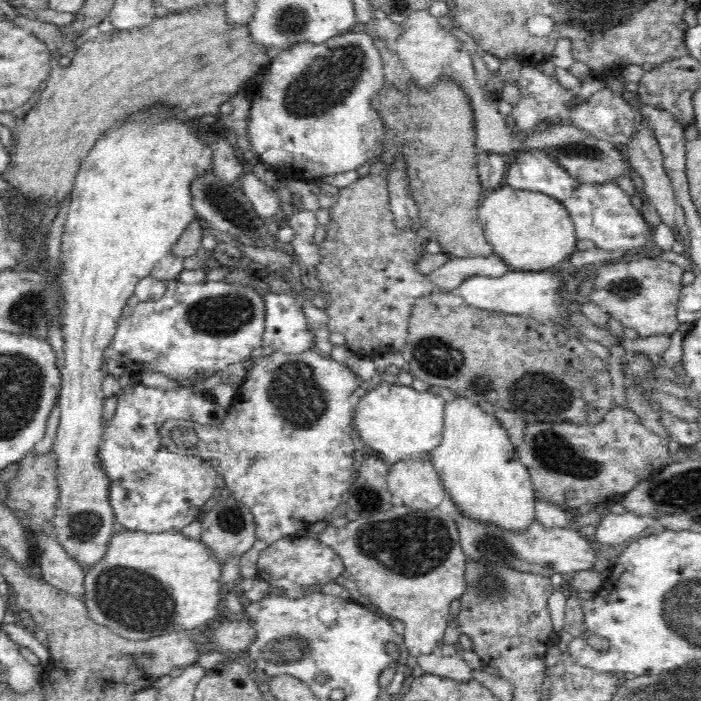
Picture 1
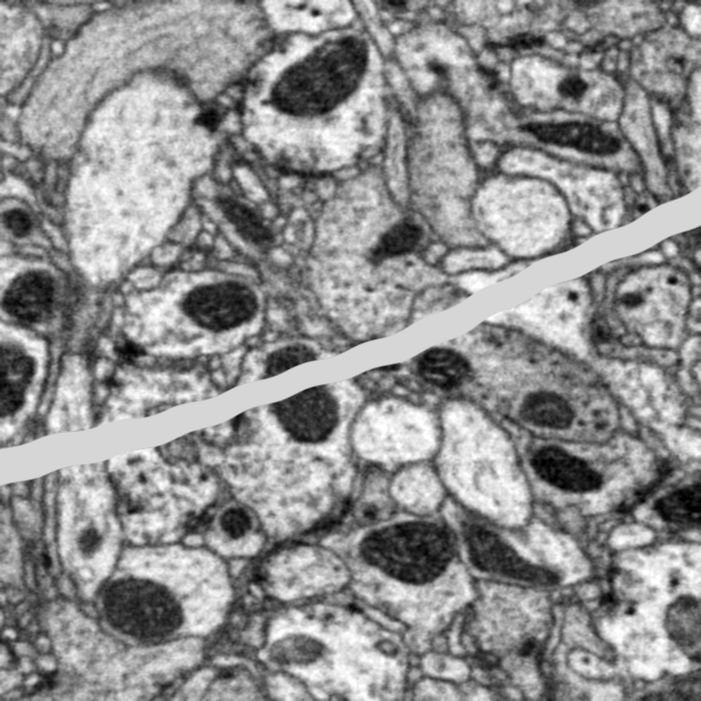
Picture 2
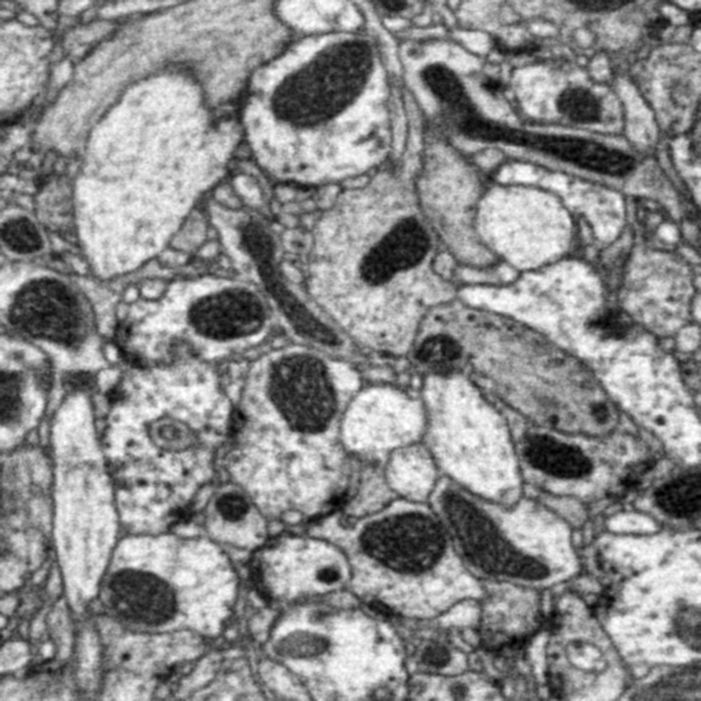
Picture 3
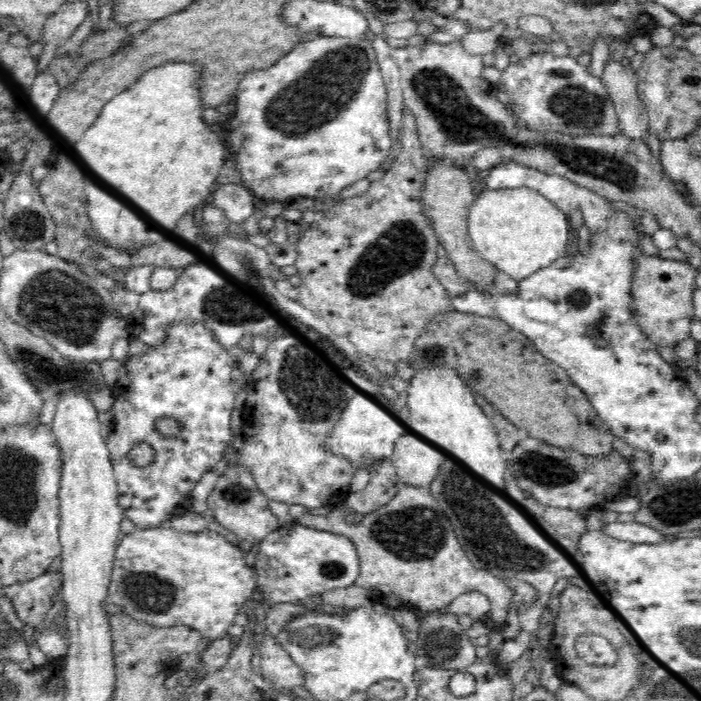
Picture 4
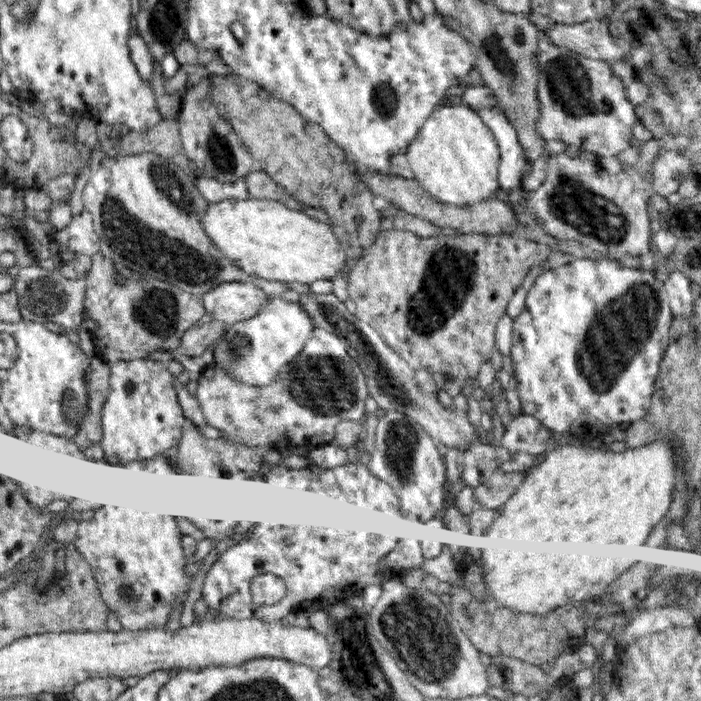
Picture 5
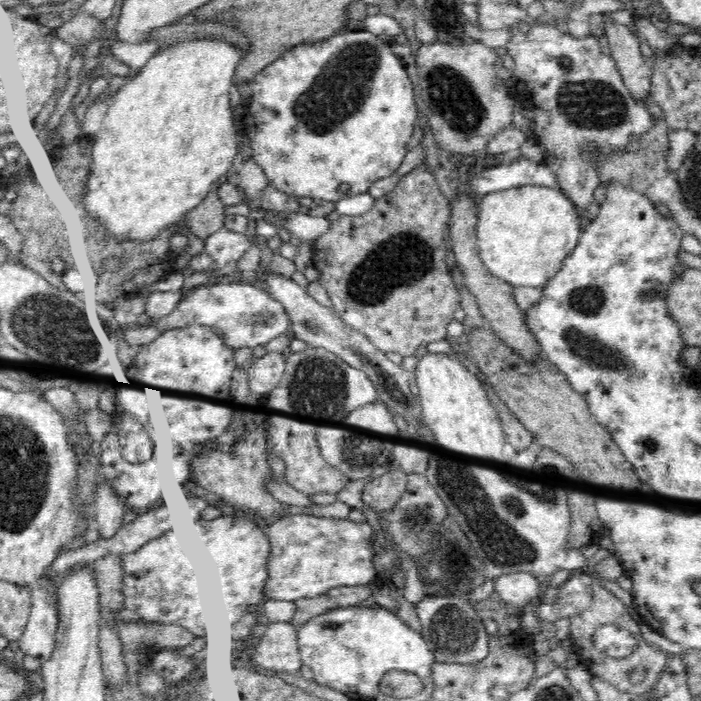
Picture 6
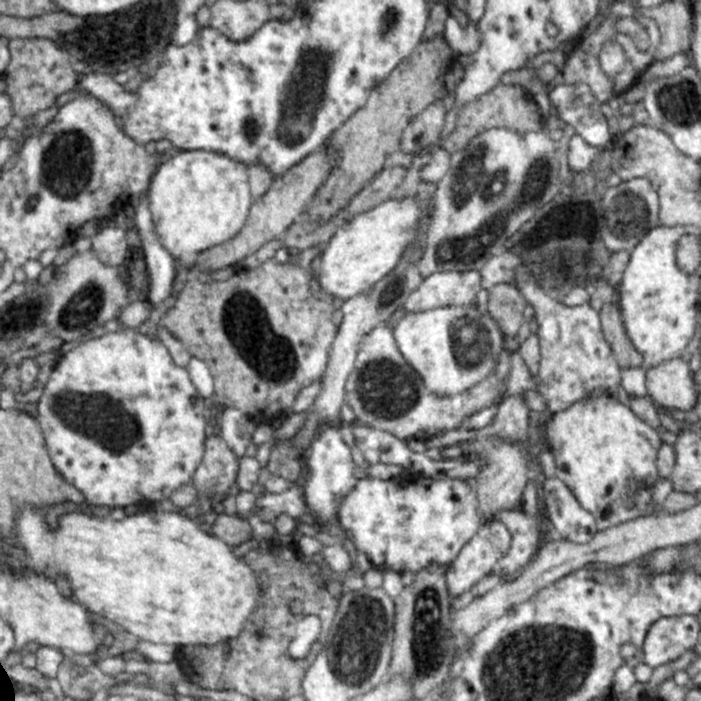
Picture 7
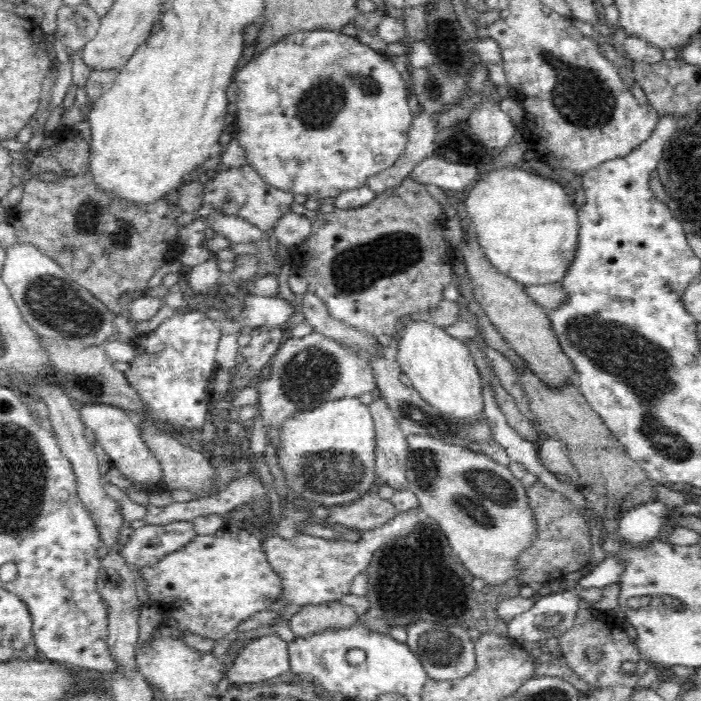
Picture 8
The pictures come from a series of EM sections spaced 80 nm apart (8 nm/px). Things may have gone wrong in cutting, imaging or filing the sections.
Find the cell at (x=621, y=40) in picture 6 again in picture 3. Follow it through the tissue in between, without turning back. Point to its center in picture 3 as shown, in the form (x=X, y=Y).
(x=641, y=127)

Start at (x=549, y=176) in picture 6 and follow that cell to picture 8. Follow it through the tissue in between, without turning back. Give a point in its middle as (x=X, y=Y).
(x=441, y=172)

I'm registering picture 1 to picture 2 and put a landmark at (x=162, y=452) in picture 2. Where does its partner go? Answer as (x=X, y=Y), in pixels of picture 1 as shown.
(x=157, y=439)

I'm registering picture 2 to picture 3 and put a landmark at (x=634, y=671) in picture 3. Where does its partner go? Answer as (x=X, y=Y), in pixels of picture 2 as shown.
(x=637, y=680)

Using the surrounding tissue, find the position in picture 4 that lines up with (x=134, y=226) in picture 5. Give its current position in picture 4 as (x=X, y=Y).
(x=505, y=541)

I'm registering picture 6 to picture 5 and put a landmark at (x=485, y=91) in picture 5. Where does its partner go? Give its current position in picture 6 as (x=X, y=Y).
(x=592, y=191)

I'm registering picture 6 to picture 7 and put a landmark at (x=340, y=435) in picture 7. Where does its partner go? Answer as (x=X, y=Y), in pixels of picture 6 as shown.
(x=283, y=331)

